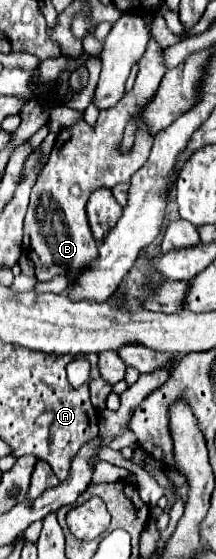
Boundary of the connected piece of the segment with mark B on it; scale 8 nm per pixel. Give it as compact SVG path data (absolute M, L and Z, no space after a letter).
M151 38L147 52L139 60L139 74L133 90L129 90L115 108L103 110L95 128L83 122L81 126L73 126L57 136L49 162L31 190L31 202L25 216L25 254L33 260L39 282L47 282L57 274L79 276L97 258L97 244L87 224L85 204L91 192L97 188L113 188L119 182L129 182L131 176L147 162L153 144L147 130L137 132L139 136L135 138L135 146L127 154L119 152L119 142L127 122L141 112L143 104L147 104L159 88L159 82L167 72L163 54L165 48Z

